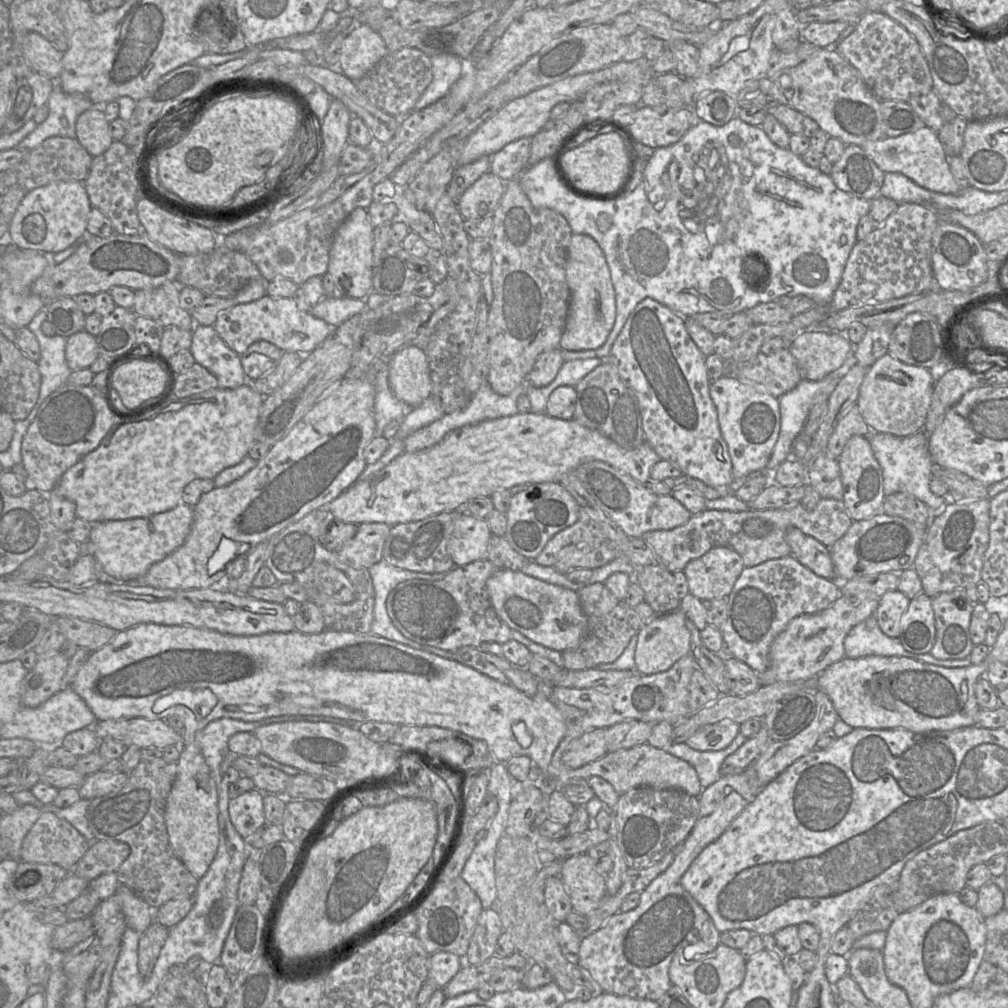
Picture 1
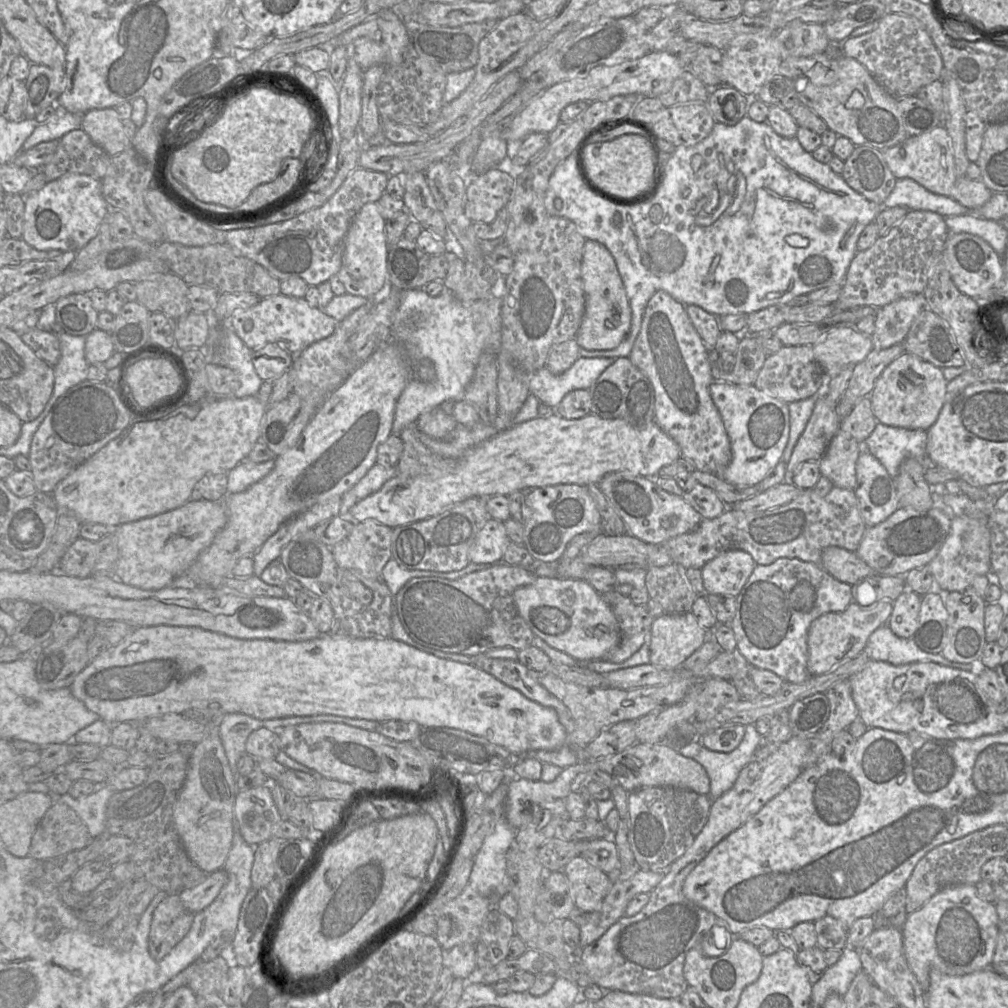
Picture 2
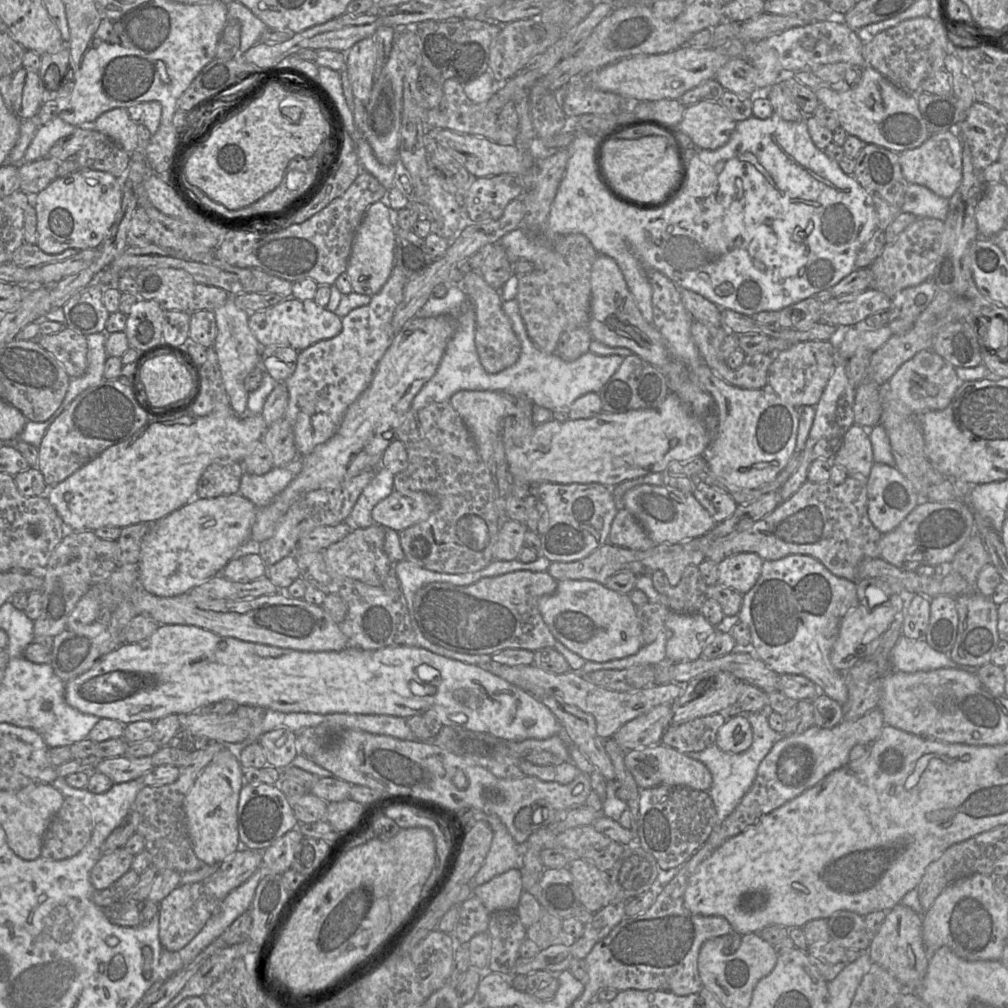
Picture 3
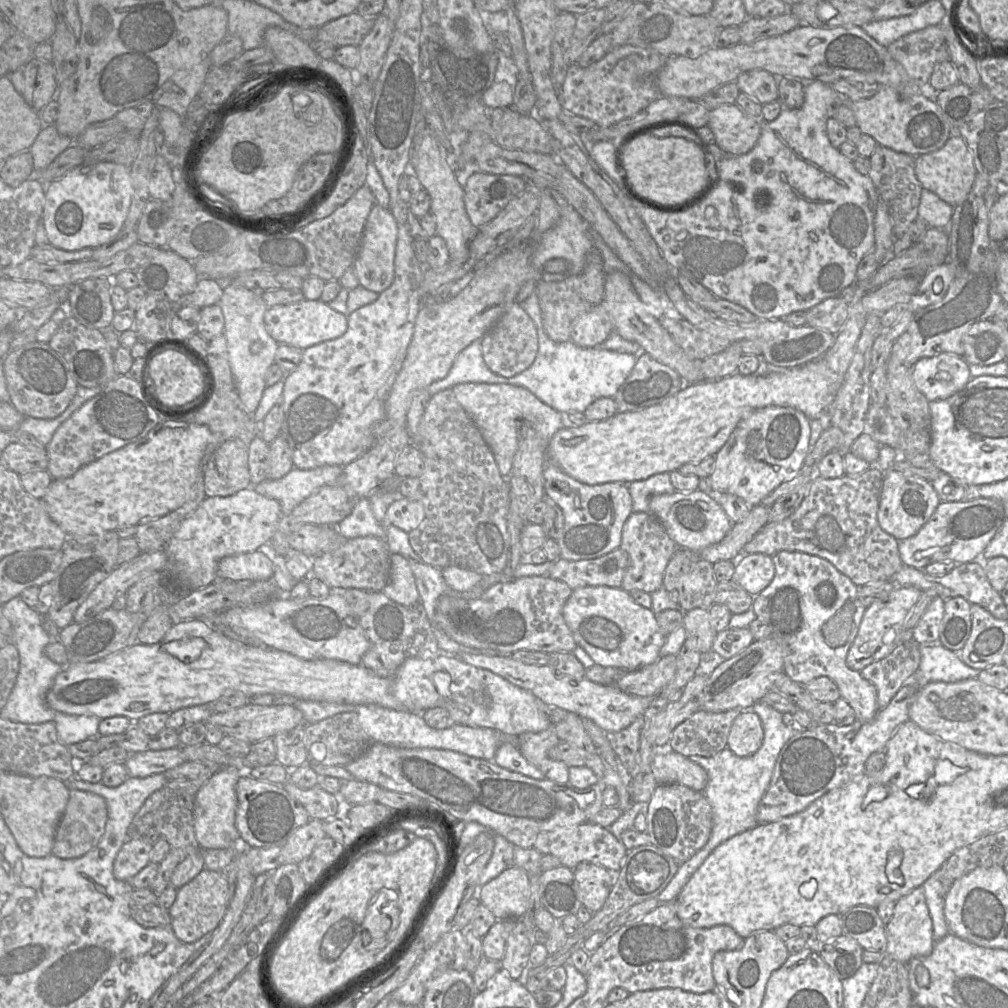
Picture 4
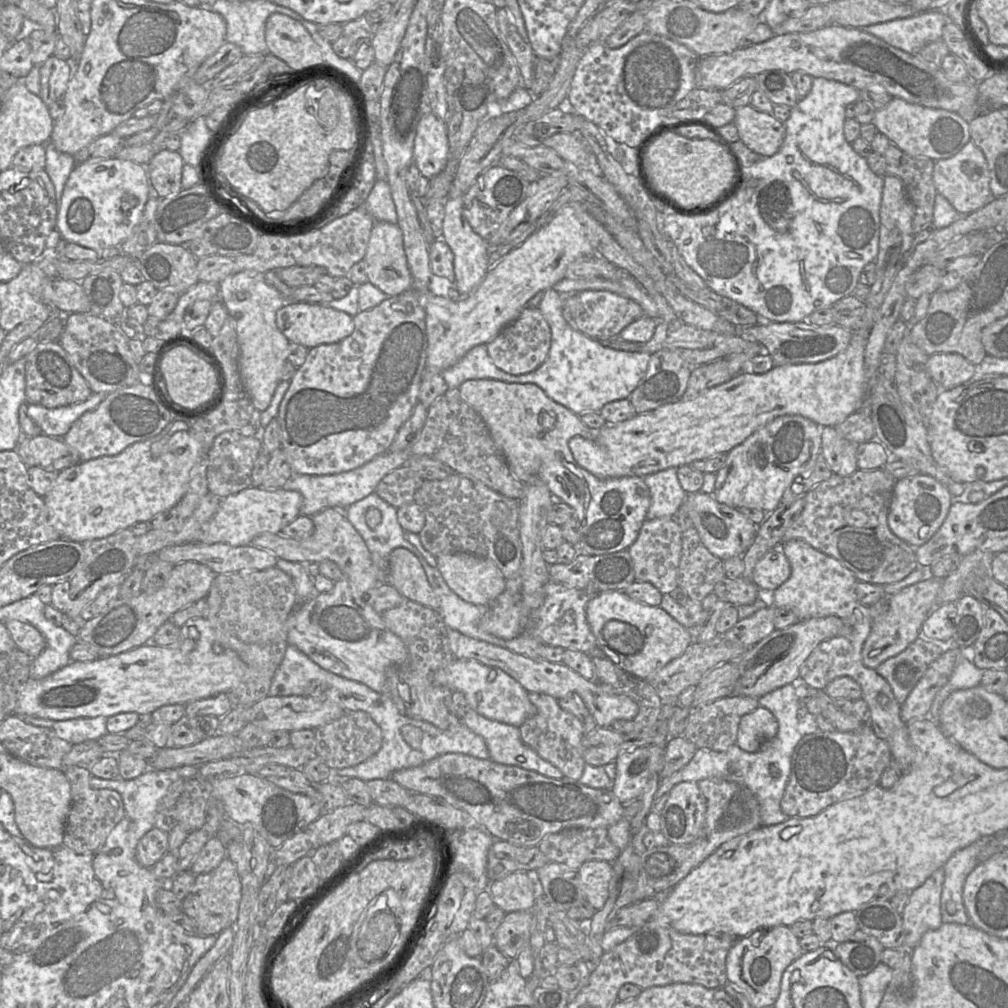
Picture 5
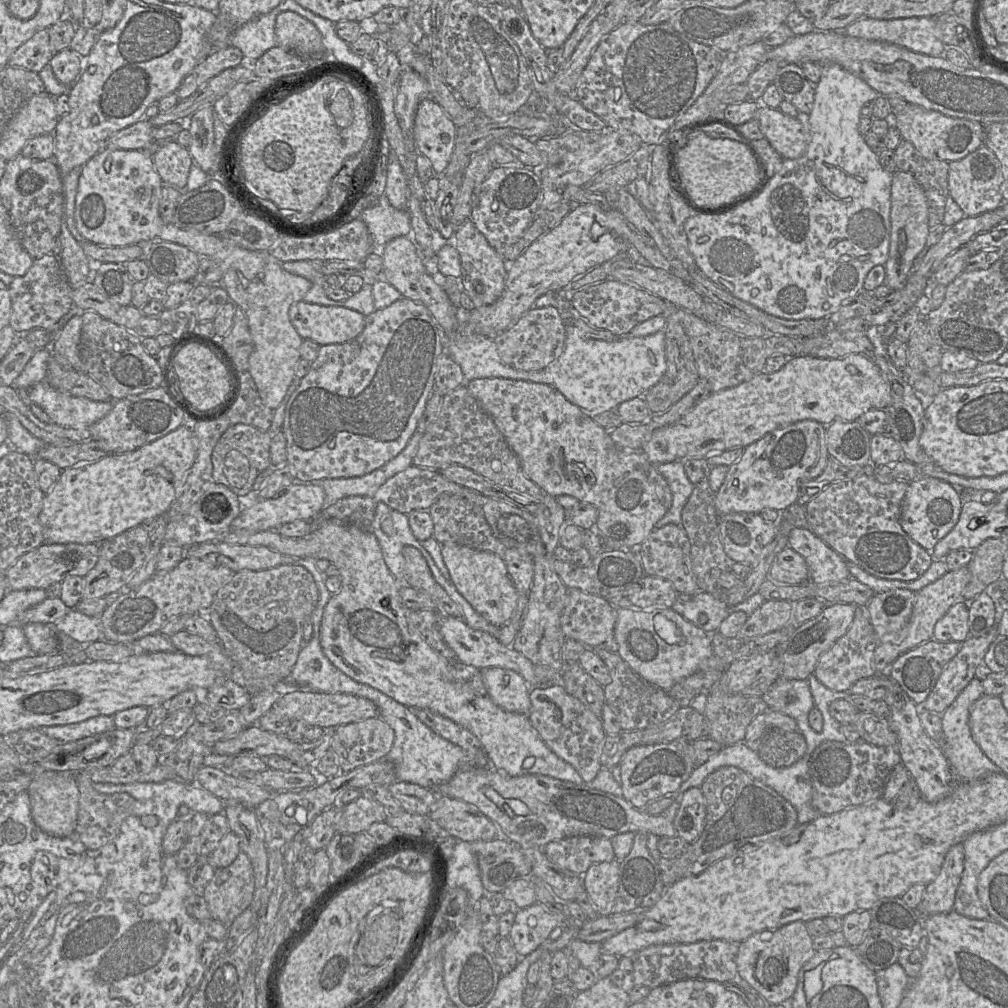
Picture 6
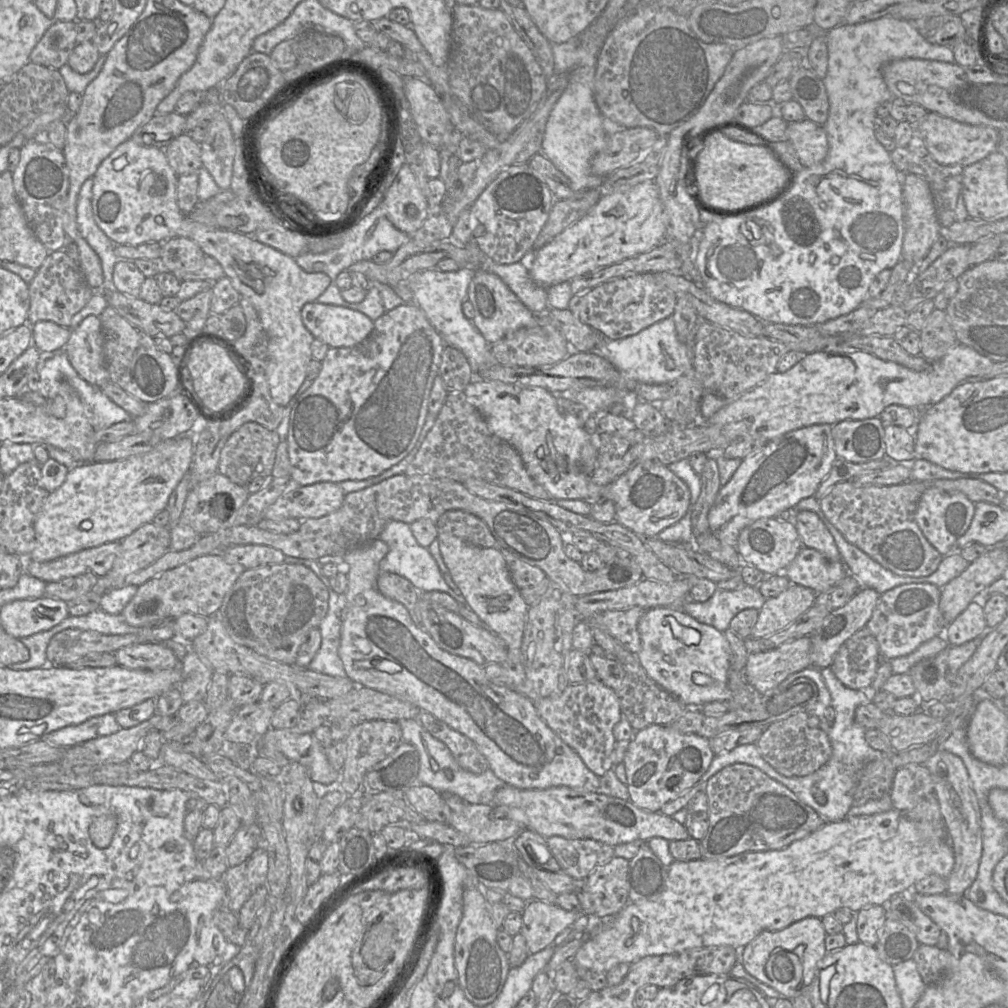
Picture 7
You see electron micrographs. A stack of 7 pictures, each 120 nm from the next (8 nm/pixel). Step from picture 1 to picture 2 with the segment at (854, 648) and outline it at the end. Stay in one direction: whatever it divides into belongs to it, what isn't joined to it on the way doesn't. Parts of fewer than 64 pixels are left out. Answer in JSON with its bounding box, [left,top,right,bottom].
[863,625,957,669]

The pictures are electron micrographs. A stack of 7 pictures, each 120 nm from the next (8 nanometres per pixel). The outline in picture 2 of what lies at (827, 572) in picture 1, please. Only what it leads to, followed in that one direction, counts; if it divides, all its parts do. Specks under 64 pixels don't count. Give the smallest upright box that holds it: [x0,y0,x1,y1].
[821,546,876,585]

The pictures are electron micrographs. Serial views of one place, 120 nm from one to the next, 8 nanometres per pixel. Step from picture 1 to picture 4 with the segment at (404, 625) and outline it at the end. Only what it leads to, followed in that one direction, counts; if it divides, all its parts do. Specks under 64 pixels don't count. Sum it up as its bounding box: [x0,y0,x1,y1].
[434,576,578,654]

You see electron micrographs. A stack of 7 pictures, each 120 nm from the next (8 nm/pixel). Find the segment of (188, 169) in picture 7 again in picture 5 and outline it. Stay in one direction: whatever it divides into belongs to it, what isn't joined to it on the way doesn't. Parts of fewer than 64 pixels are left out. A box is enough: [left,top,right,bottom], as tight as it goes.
[147,149,184,198]

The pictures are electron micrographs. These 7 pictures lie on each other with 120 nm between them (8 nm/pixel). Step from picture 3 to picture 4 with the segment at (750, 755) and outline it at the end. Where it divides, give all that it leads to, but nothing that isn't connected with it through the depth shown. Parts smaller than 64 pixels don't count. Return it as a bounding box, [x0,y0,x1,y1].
[657,702,807,903]

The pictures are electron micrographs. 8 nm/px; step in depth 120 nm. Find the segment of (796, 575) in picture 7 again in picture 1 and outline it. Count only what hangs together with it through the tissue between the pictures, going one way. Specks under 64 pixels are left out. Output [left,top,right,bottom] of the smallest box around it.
[683,547,745,601]

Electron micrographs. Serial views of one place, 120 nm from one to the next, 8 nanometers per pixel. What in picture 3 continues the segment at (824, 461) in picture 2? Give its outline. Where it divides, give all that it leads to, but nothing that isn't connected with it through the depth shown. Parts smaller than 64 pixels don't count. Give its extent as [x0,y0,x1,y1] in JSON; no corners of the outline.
[833,424,875,478]

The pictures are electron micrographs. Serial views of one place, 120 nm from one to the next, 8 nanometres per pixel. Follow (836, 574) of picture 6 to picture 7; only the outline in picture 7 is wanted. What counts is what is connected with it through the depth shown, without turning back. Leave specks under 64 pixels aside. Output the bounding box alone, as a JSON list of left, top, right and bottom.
[794,510,842,561]

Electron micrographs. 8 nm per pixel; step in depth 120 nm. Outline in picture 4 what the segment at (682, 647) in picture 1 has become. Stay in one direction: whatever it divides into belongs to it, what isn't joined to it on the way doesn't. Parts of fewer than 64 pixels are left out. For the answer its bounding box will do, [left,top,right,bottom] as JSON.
[683,608,717,654]

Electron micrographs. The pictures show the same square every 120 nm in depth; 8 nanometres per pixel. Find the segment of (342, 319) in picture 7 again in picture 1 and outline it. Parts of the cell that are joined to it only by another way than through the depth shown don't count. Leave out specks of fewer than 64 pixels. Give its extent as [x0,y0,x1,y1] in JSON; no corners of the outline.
[213,295,335,355]

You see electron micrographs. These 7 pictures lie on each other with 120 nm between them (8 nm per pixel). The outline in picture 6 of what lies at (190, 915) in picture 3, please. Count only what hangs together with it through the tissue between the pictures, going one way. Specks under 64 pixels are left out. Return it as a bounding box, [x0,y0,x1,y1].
[201,852,255,927]

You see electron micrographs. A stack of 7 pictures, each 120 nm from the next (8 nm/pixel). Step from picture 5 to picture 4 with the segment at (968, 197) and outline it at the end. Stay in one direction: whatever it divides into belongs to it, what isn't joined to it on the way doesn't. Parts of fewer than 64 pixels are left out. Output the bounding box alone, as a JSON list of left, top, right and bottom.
[915,136,977,207]

